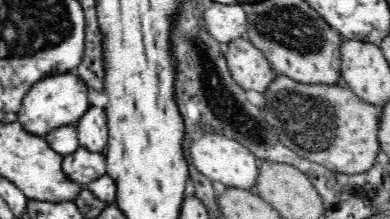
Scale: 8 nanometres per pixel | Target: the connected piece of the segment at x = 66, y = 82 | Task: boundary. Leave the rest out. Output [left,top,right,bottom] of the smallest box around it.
[17,72,90,138]

